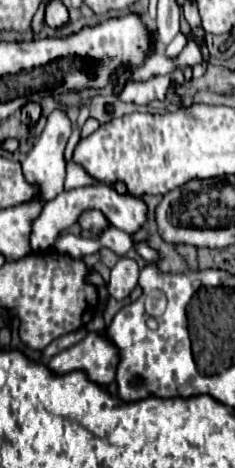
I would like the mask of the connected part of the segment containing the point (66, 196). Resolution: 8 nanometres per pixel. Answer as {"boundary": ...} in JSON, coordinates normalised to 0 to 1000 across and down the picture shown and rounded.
{"boundary":[[[400,393],[400,397],[357,397],[357,402],[306,402],[306,406],[255,410],[255,419],[238,419],[238,427],[187,432],[170,462],[136,474],[136,534],[187,538],[196,530],[221,530],[238,509],[264,496],[281,496],[332,470],[332,462],[357,449],[383,449],[383,444],[434,449],[477,483],[494,483],[502,491],[528,491],[545,500],[587,496],[630,474],[630,436],[596,419],[502,415],[468,393]]]}

